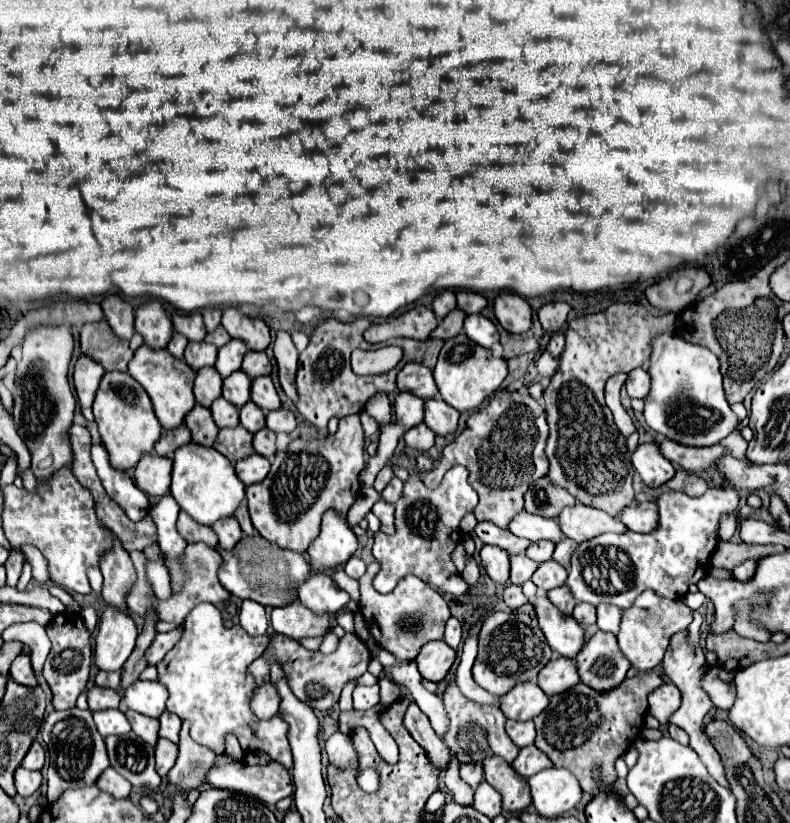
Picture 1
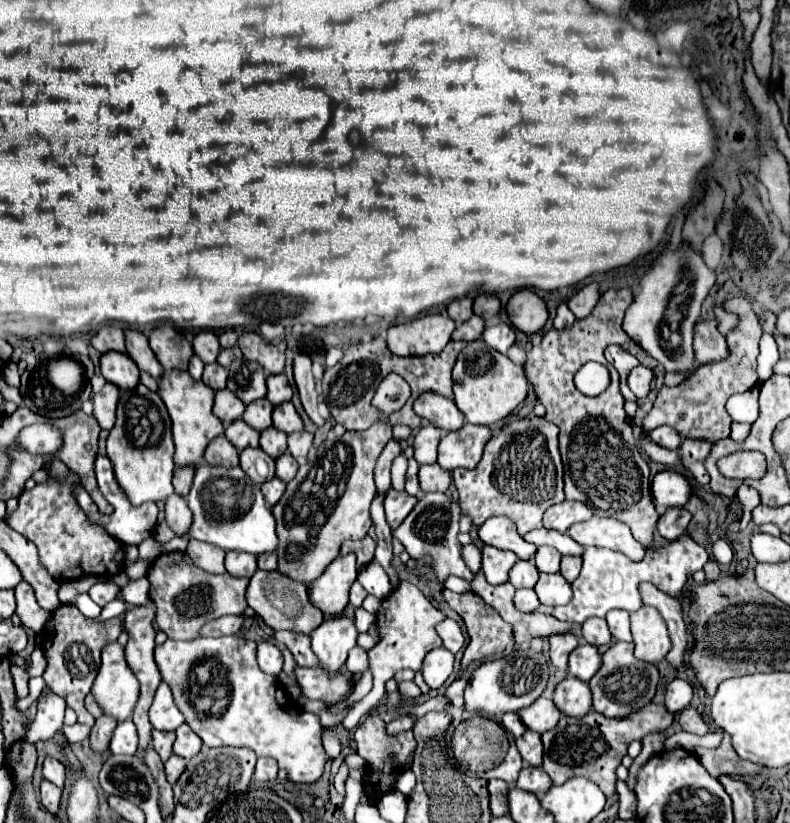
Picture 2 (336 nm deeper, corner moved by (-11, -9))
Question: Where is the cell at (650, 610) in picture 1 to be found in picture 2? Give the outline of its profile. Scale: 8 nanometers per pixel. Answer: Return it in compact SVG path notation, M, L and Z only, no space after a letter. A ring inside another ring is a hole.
M641 606L631 614L631 632L635 642L635 658L657 664L671 650L665 622L653 606Z

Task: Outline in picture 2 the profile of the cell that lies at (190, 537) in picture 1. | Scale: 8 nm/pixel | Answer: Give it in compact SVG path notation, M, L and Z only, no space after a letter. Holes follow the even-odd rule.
M191 538L189 546L187 546L187 556L191 558L191 562L195 566L203 568L205 572L211 572L211 574L223 574L225 572L225 566L223 566L225 552L219 550L217 546L207 546L207 542L195 542Z

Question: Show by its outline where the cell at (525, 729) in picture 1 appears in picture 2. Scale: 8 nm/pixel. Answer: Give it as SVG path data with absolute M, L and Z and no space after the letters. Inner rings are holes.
M527 730L521 738L517 738L517 748L521 758L531 764L531 766L541 766L543 758L543 744L541 744L541 734Z

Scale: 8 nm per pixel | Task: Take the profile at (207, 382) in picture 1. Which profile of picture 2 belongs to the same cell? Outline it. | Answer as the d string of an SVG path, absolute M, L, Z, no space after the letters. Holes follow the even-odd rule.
M219 390L215 392L215 406L213 412L219 416L219 420L229 426L231 422L239 420L245 412L245 404L231 392L231 390Z

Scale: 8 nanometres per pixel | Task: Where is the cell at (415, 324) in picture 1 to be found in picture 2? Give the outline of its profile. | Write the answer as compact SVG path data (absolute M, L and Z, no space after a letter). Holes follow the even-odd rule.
M429 314L407 324L391 326L387 344L397 356L425 356L441 352L451 340L453 330L455 322L449 316Z

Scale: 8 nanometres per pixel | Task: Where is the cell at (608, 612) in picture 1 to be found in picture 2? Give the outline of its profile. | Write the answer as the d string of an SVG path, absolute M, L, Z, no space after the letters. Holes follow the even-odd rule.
M611 610L607 614L607 624L609 624L609 630L615 640L625 640L625 642L633 640L631 630L629 630L629 612Z

